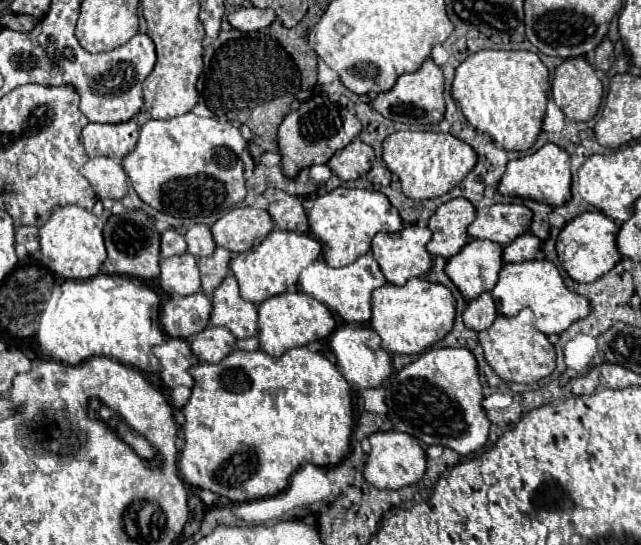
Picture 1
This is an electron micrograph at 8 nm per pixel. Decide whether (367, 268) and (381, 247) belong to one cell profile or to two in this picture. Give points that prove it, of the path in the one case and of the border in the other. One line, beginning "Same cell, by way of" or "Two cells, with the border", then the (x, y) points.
Two cells, with the border (370, 252), (373, 259), (379, 264), (387, 283)

